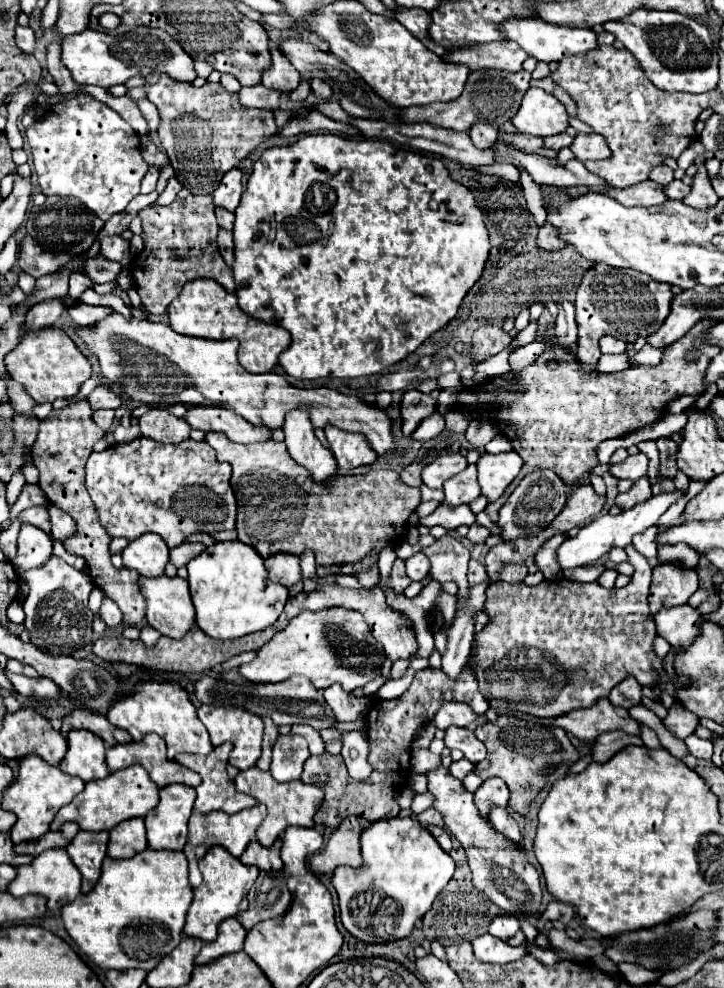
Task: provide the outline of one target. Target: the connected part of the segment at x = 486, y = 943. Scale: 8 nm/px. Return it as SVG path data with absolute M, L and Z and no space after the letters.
M481 934L471 944L473 944L475 956L481 962L489 962L489 964L507 964L513 960L519 960L521 956L525 956L525 952L529 952L527 940L519 946L509 946L507 942L497 940L491 934Z

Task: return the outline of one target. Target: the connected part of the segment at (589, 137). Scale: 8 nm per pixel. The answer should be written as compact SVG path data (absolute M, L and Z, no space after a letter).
M577 134L575 142L571 144L571 152L579 162L611 158L611 150L601 134Z

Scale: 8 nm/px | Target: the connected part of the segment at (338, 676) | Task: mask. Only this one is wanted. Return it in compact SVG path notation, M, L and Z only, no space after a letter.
M327 608L319 612L301 612L287 628L277 632L269 644L257 650L257 658L249 664L239 666L241 674L255 682L285 682L295 674L305 674L313 680L315 688L325 690L331 684L341 684L345 692L363 688L367 682L381 674L385 652L381 644L371 636L365 618L359 612L345 608Z

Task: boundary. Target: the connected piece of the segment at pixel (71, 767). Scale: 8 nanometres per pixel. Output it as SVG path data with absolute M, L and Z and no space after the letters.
M71 730L67 734L69 750L59 762L59 768L83 782L105 778L109 768L105 764L105 744L89 730Z

